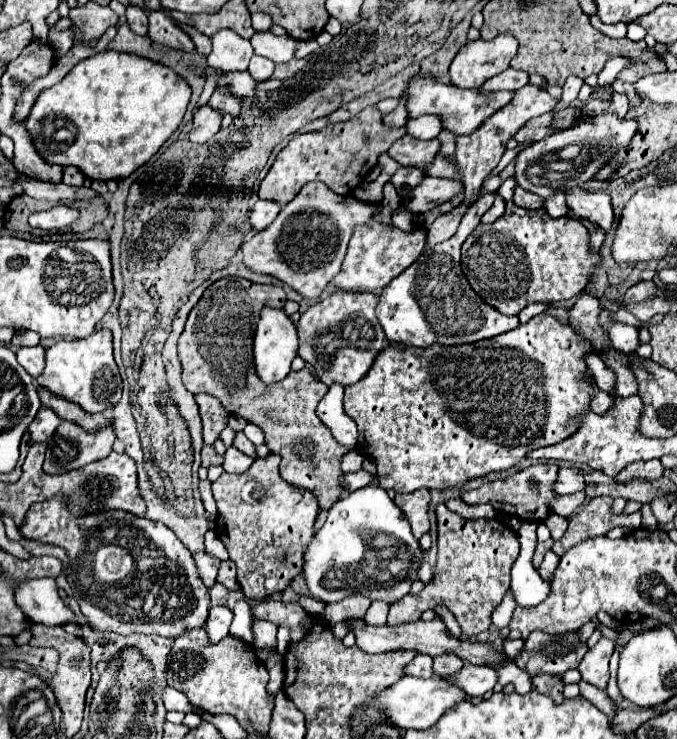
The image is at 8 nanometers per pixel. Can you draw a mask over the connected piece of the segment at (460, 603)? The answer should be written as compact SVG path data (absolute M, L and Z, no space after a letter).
M445 504L437 506L439 522L439 556L433 580L419 596L403 596L389 606L387 624L415 622L421 614L435 606L445 606L459 622L465 636L477 636L491 626L491 612L501 604L509 588L509 570L519 556L517 534L499 520L465 520L451 512Z

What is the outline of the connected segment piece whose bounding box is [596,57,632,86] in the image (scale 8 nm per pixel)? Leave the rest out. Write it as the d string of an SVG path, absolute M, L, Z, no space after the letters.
M614 57L608 60L603 70L598 74L596 86L612 83L616 79L618 73L631 64L632 60L624 57Z

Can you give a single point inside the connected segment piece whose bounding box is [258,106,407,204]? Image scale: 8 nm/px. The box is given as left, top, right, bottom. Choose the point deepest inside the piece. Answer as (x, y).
(341, 155)

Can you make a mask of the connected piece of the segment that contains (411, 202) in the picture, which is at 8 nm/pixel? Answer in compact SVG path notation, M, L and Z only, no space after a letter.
M427 176L411 194L409 198L403 200L405 208L415 214L429 212L431 208L439 206L441 202L451 200L463 192L463 182L461 180L449 180L449 178L433 178Z

